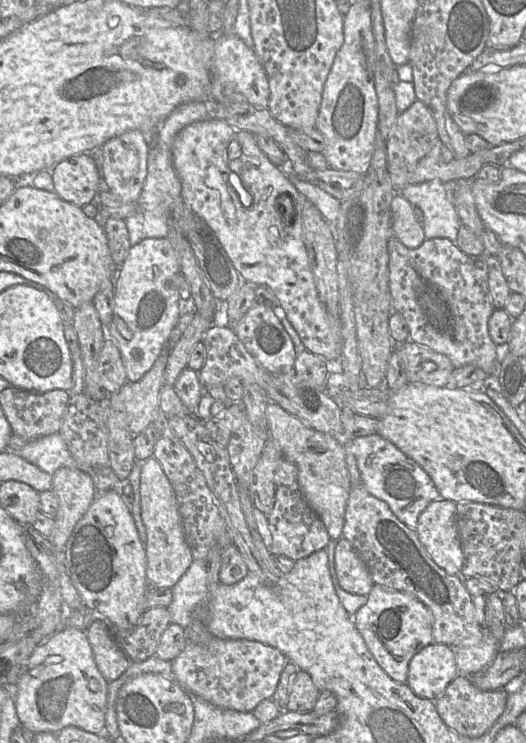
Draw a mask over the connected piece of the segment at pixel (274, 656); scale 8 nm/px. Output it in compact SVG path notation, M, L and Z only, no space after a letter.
M213 637L205 645L187 642L184 650L171 663L175 681L185 689L217 707L252 712L261 701L272 698L287 660L277 648L256 640Z

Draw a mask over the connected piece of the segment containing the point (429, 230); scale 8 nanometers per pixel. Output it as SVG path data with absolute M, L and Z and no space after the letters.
M440 180L408 185L401 190L401 195L422 210L427 240L447 238L457 245L461 220L449 199L449 191Z

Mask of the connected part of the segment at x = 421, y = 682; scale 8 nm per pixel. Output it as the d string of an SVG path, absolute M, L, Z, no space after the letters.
M432 643L411 659L406 683L418 697L436 700L458 675L454 649Z

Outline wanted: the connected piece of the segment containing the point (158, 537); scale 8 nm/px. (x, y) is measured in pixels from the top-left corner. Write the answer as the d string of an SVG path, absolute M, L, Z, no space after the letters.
M151 457L140 473L141 518L146 531L146 578L149 586L172 588L194 561L188 546L174 489L160 463Z

